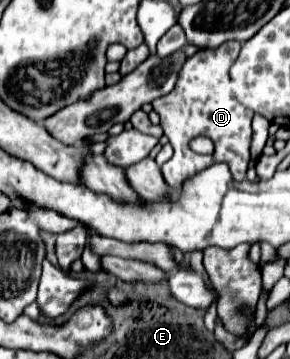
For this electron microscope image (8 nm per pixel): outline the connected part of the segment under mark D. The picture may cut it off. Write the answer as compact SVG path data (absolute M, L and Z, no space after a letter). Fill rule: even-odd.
M227 41L217 49L197 51L181 67L173 91L153 101L153 109L161 117L163 133L173 145L173 157L167 163L163 163L163 177L173 193L181 189L183 181L187 181L189 177L193 177L201 169L207 169L213 163L227 163L229 171L233 173L233 179L245 181L249 165L249 147L253 139L253 129L251 129L253 111L243 107L235 99L229 81L229 67L237 59L239 51L241 51L239 41ZM197 135L205 135L215 143L213 155L197 155L189 149L189 141Z

